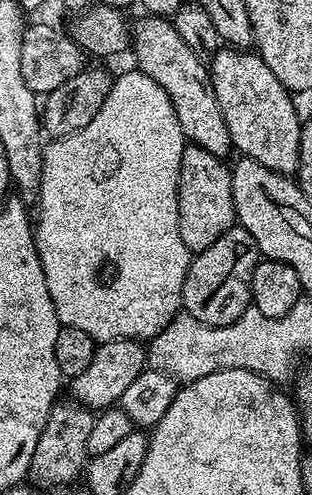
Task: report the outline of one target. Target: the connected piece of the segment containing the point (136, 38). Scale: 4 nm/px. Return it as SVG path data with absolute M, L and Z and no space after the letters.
M154 16L142 17L133 22L129 30L129 46L133 54L135 50L134 65L149 76L149 80L157 80L157 84L165 88L165 96L169 96L173 112L177 112L177 124L181 124L184 139L190 145L200 146L205 148L205 152L213 152L218 158L226 159L233 147L214 96L208 63L200 54L193 52L185 40L181 40L174 21Z

